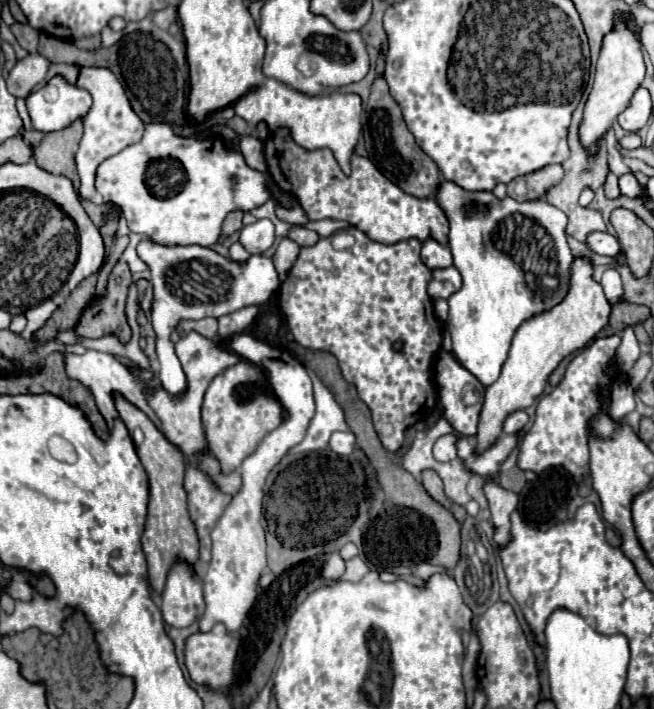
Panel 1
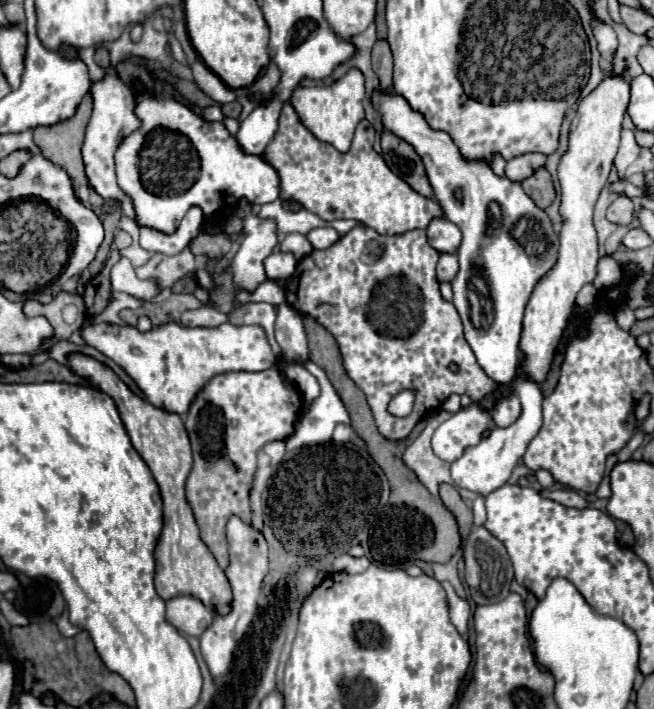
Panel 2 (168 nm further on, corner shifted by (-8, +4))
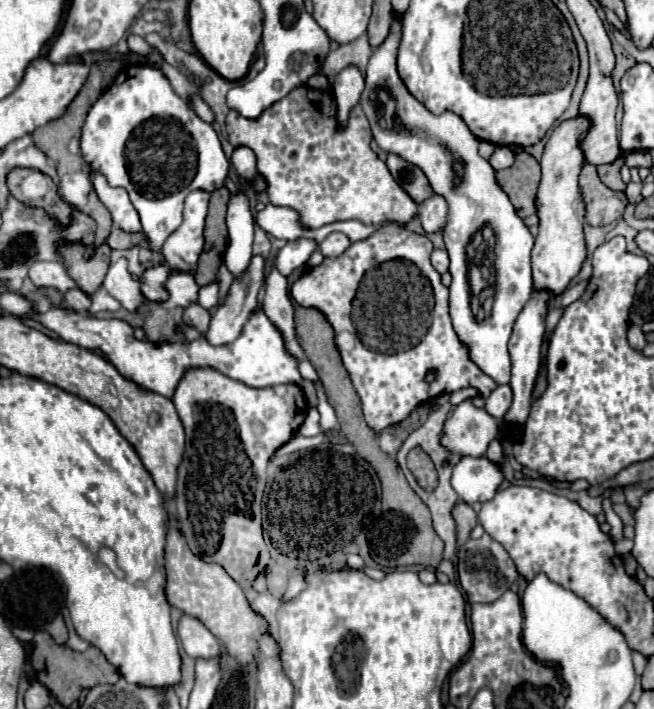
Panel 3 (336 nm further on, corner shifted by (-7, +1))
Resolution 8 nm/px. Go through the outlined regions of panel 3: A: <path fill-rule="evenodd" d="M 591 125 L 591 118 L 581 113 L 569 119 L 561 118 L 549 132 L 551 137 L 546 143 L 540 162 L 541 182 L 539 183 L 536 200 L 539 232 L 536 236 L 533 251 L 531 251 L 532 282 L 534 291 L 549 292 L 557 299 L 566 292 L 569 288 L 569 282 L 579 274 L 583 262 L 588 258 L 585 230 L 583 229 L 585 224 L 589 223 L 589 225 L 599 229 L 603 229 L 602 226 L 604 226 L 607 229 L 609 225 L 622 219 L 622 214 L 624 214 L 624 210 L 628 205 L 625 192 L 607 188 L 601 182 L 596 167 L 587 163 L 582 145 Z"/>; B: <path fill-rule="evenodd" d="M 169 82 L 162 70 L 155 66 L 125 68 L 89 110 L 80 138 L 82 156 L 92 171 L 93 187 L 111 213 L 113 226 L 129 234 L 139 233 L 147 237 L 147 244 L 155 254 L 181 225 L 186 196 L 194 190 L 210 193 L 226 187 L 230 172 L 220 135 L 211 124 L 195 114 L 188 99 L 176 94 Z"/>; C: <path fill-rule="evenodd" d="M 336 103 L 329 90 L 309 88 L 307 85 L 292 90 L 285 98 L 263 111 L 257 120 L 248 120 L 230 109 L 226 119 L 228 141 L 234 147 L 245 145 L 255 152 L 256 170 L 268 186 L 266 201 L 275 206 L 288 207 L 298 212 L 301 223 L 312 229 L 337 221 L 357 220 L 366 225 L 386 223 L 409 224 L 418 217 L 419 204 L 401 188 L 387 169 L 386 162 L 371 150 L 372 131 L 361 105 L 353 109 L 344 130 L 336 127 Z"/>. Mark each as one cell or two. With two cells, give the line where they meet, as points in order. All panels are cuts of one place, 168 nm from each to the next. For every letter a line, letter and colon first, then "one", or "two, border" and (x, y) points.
A: two, border (586, 162), (578, 178), (585, 204), (584, 218), (586, 222)
B: two, border (92, 171), (97, 169), (111, 185), (120, 186), (126, 191), (138, 214), (143, 235)
C: one

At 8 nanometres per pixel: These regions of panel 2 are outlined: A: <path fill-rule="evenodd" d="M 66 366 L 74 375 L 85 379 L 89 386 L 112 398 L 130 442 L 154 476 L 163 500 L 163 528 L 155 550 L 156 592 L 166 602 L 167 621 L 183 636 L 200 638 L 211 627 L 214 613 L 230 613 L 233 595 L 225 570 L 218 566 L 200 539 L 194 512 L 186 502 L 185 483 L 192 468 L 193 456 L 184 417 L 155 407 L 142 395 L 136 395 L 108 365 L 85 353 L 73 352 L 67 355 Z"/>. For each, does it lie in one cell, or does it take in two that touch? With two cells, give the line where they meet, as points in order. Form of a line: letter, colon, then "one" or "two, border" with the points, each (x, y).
A: two, border (166, 602), (174, 596), (188, 594), (200, 600), (214, 612)

